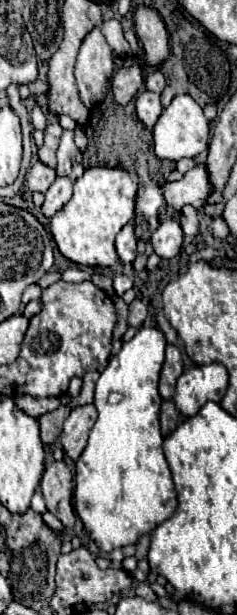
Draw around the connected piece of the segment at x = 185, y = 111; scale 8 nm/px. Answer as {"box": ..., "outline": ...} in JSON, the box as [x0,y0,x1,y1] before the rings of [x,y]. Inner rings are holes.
{"box":[153,94,209,160],"outline":[[[187,94],[175,96],[153,128],[153,150],[161,160],[193,158],[207,150],[207,140],[209,140],[209,120],[203,116],[203,108]]]}

